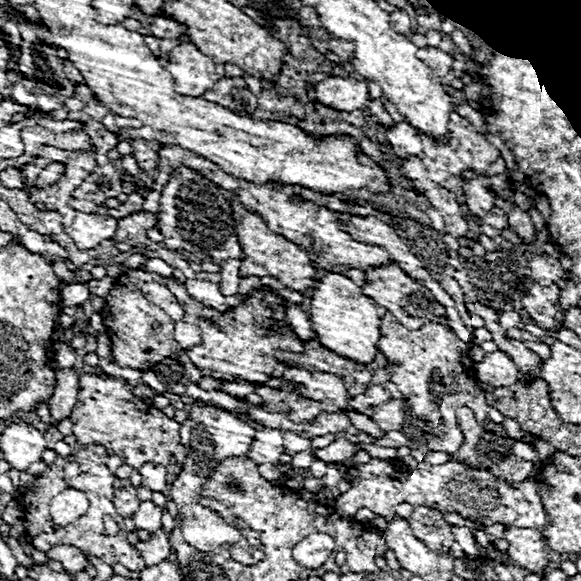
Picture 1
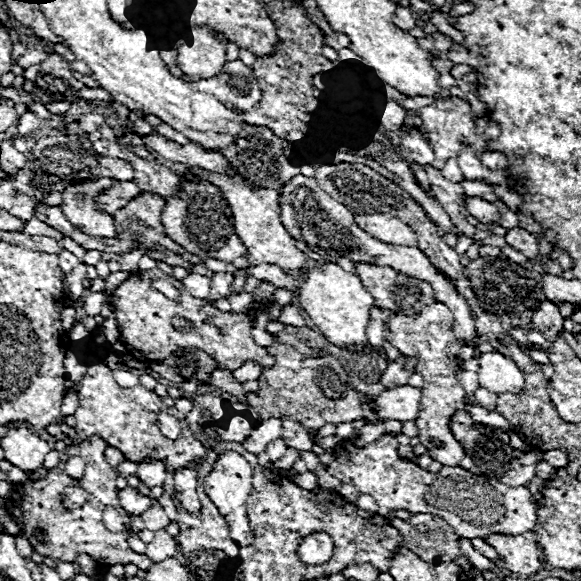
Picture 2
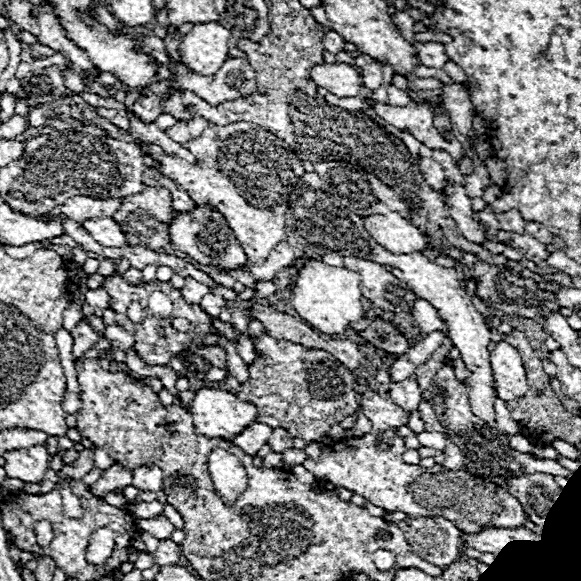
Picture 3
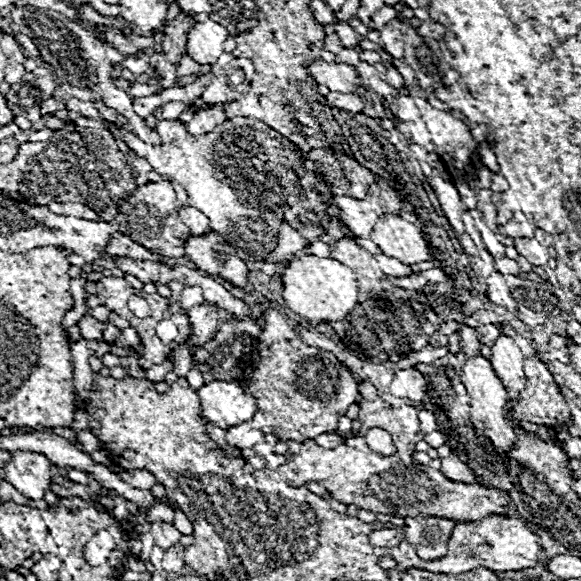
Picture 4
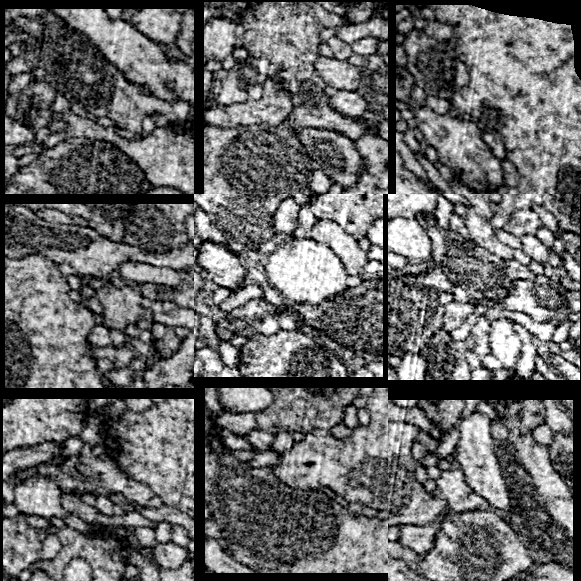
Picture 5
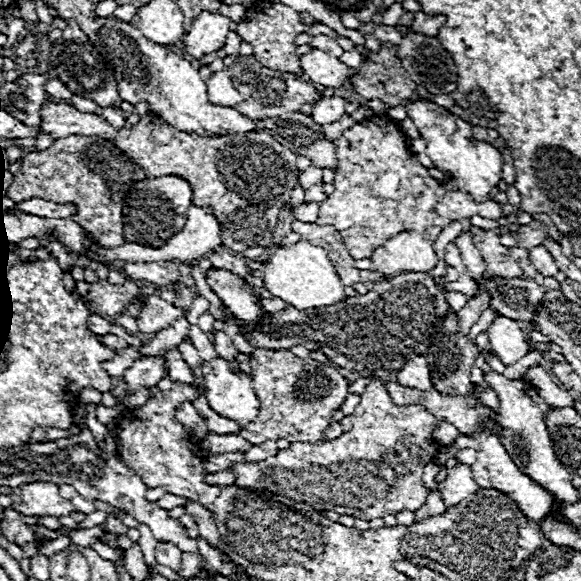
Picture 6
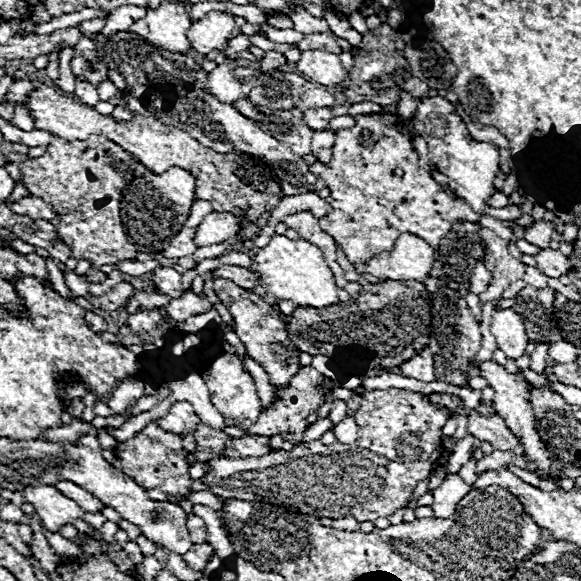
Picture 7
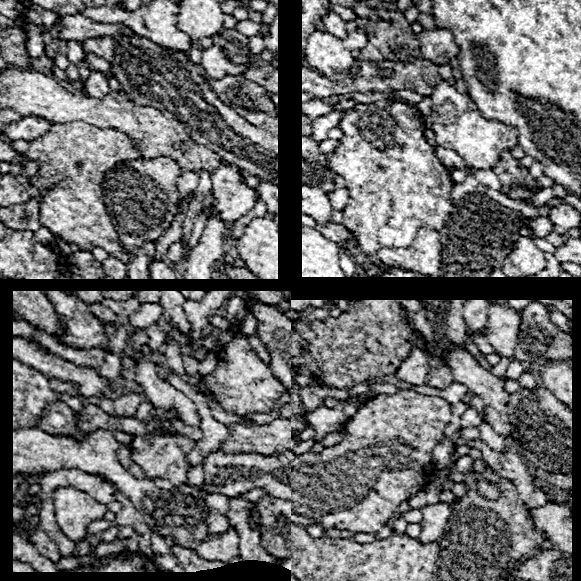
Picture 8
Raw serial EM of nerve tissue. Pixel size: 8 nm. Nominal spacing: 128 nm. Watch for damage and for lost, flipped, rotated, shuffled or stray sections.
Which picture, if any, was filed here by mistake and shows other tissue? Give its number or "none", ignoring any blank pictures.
none

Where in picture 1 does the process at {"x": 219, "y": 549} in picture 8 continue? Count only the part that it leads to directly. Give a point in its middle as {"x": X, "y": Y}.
{"x": 157, "y": 549}

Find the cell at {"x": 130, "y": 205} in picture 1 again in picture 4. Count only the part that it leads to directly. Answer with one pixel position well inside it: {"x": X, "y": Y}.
{"x": 63, "y": 209}

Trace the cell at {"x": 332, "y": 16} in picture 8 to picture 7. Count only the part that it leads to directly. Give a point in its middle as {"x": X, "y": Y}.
{"x": 314, "y": 41}

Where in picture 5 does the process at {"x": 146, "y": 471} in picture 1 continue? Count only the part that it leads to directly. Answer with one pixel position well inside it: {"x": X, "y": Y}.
{"x": 86, "y": 471}

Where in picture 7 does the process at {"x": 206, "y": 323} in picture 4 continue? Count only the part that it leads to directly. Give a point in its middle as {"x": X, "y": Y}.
{"x": 122, "y": 400}

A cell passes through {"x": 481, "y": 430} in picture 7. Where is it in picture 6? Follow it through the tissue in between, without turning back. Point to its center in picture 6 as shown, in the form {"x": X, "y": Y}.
{"x": 463, "y": 412}

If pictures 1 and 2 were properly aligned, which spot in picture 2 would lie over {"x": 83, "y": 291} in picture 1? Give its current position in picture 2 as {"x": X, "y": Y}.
{"x": 86, "y": 282}

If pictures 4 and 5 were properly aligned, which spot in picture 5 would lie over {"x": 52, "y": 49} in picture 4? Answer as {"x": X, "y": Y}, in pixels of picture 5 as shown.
{"x": 57, "y": 57}

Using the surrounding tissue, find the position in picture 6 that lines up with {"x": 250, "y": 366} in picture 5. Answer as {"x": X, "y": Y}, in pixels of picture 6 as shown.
{"x": 254, "y": 377}

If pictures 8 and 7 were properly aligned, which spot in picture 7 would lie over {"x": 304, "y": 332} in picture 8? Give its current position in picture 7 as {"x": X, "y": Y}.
{"x": 314, "y": 323}

